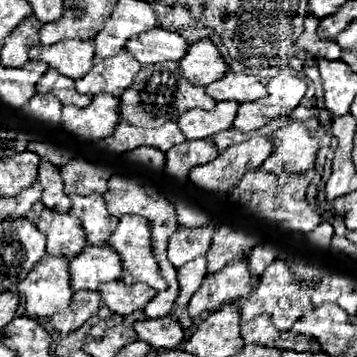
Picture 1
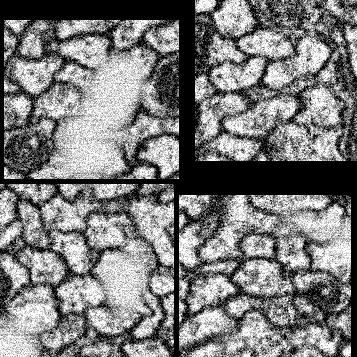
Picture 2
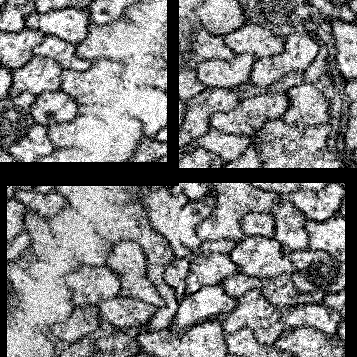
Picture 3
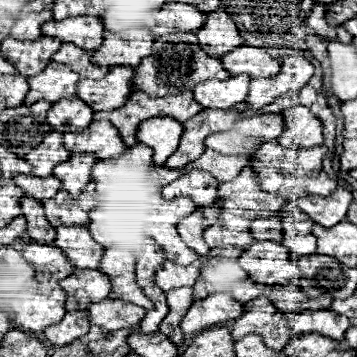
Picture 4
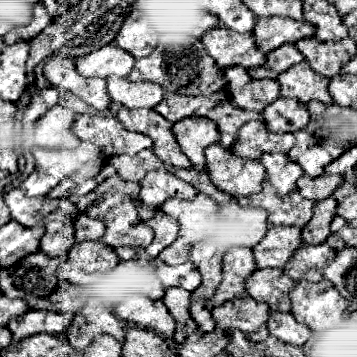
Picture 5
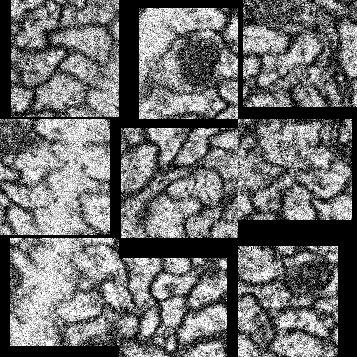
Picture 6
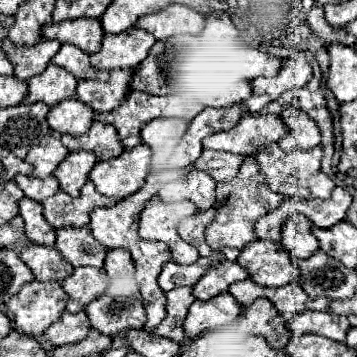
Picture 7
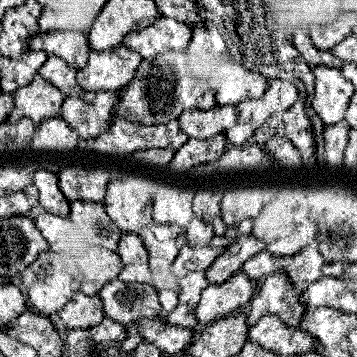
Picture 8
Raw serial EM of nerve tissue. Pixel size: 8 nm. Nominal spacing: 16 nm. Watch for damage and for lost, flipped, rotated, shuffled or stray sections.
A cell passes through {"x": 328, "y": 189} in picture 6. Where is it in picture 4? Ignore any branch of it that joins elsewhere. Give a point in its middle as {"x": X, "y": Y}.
{"x": 327, "y": 212}

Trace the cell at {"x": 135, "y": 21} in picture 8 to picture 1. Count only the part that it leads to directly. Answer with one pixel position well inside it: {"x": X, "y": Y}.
{"x": 131, "y": 16}

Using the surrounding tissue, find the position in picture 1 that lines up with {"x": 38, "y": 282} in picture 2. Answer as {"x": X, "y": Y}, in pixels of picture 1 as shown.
{"x": 54, "y": 254}

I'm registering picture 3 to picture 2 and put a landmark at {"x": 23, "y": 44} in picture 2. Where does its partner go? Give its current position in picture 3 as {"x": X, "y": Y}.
{"x": 2, "y": 18}

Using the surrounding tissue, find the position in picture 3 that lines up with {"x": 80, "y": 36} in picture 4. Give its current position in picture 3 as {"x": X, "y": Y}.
{"x": 64, "y": 29}

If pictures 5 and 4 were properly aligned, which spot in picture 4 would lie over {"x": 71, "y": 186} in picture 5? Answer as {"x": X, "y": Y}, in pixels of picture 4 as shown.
{"x": 285, "y": 186}

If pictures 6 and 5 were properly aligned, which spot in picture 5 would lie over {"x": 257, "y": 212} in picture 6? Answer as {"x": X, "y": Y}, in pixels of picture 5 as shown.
{"x": 98, "y": 240}

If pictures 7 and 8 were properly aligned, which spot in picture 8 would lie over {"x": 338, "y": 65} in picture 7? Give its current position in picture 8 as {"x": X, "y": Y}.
{"x": 324, "y": 86}

